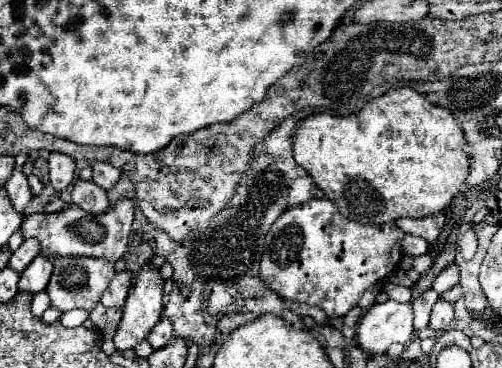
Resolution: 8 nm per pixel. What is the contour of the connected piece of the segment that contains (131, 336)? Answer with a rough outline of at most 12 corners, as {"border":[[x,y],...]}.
{"border":[[144,265],[114,335],[136,349],[162,319],[164,279]]}

